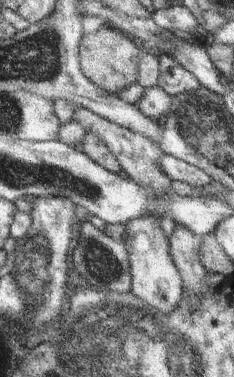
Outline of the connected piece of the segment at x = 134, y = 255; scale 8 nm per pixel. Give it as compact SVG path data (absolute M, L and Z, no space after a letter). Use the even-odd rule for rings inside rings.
M151 212L147 216L135 218L127 222L127 238L123 244L129 250L129 260L131 261L132 287L131 290L143 300L152 310L159 310L161 314L169 314L179 300L183 298L184 282L179 272L179 268L173 260L170 250L170 238L165 236L161 227L159 214L153 216Z

